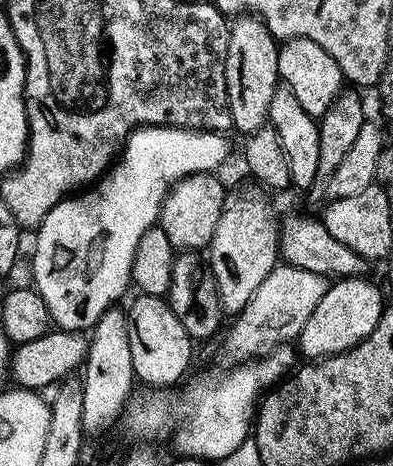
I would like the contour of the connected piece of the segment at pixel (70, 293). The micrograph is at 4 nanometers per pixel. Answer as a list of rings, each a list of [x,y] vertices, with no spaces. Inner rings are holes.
[[[139,127],[137,131],[133,131],[128,136],[126,145],[120,152],[120,158],[101,179],[97,180],[89,189],[83,190],[81,193],[71,194],[69,197],[60,200],[52,209],[52,213],[48,213],[48,217],[44,217],[44,221],[36,229],[38,240],[34,243],[34,280],[32,280],[32,283],[40,293],[40,297],[44,297],[44,305],[48,305],[50,322],[55,328],[63,331],[89,332],[100,316],[108,308],[119,302],[118,298],[125,293],[126,287],[131,286],[132,257],[136,257],[136,245],[140,245],[140,237],[144,237],[146,230],[159,222],[164,197],[168,194],[170,188],[184,177],[217,172],[219,170],[217,167],[230,155],[230,143],[226,138],[225,134],[216,131],[189,131],[186,127]]]

